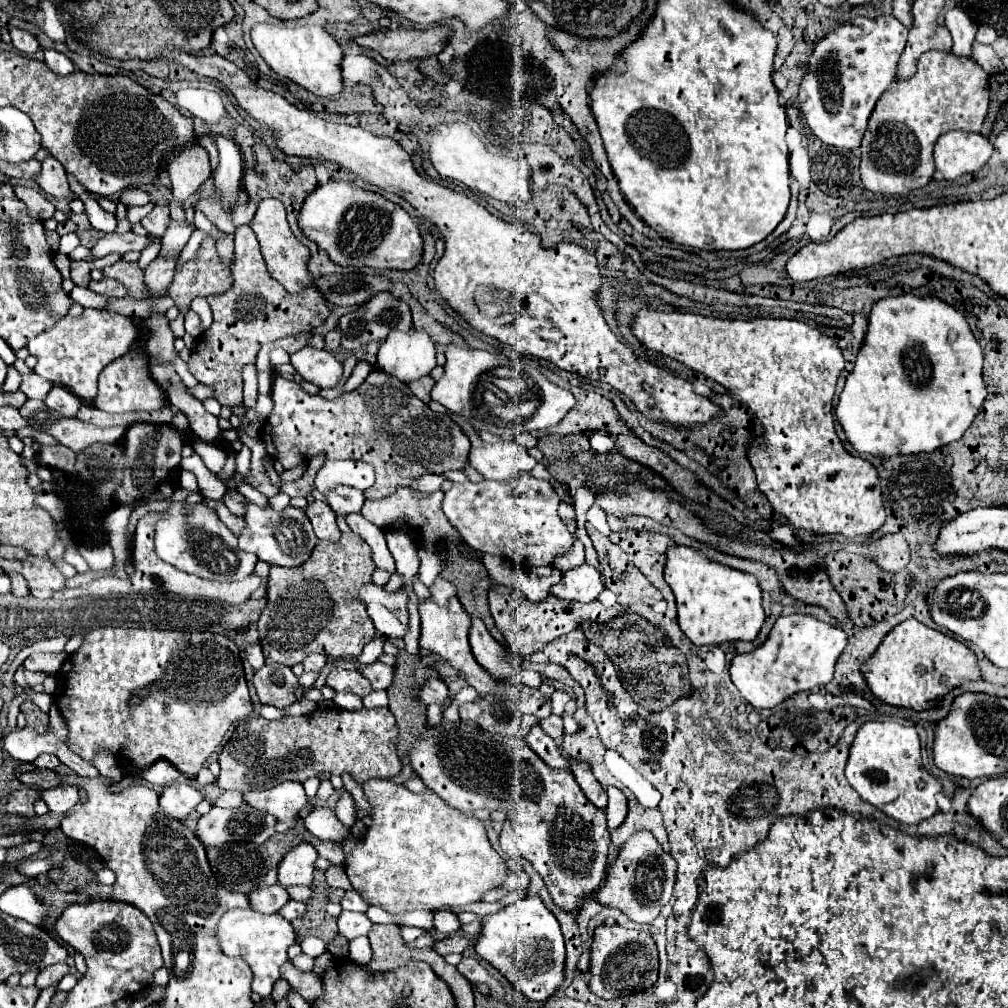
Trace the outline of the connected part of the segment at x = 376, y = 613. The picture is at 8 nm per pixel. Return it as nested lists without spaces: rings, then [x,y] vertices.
[[[366,582],[358,590],[358,600],[366,606],[368,616],[380,634],[402,638],[408,632],[408,592],[404,588],[386,592],[384,586]]]

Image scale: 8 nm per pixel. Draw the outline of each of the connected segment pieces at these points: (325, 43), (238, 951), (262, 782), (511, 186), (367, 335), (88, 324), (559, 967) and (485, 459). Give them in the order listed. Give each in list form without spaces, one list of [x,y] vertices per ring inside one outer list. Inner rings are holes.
[[[256,24],[252,28],[252,42],[276,74],[300,84],[316,96],[332,98],[342,90],[340,62],[344,54],[340,44],[322,26],[286,28],[280,24]]]
[[[246,908],[246,910],[230,910],[218,922],[216,938],[218,938],[218,946],[222,948],[224,954],[240,956],[252,968],[252,972],[254,972],[252,990],[256,994],[260,994],[262,998],[270,998],[272,986],[280,978],[280,966],[288,960],[286,950],[296,940],[292,924],[280,914],[266,916],[266,914],[254,912],[250,908]]]
[[[338,706],[318,708],[306,716],[284,716],[280,720],[250,718],[236,726],[232,738],[220,752],[218,786],[246,792],[248,788],[270,788],[282,780],[304,782],[322,772],[348,772],[358,784],[370,778],[392,780],[402,764],[396,752],[398,728],[388,708],[342,710]]]
[[[444,122],[426,130],[426,134],[430,136],[428,158],[440,176],[458,180],[468,188],[502,202],[518,204],[530,200],[530,166],[524,160],[514,160],[488,152],[480,136],[468,124]]]
[[[382,292],[362,304],[356,312],[348,312],[340,318],[338,328],[342,332],[342,348],[352,352],[368,340],[382,342],[394,324],[400,324],[400,332],[408,332],[412,328],[410,306],[392,298],[388,292]]]
[[[86,308],[80,316],[66,316],[54,324],[48,332],[36,336],[28,342],[28,352],[38,360],[34,372],[42,378],[68,388],[78,398],[90,402],[98,392],[98,374],[116,358],[130,352],[138,338],[138,328],[134,322],[122,314]]]
[[[538,896],[522,898],[520,902],[486,916],[476,952],[506,976],[528,1000],[548,1000],[562,984],[564,938],[556,916]]]
[[[500,440],[472,448],[470,466],[476,468],[484,478],[510,480],[520,472],[530,472],[536,466],[536,460],[514,440]]]

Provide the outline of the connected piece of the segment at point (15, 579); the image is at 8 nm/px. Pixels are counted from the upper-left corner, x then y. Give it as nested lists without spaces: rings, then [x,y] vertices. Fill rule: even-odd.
[[[10,572],[8,576],[10,576],[10,580],[12,580],[12,594],[14,594],[14,596],[26,596],[26,594],[30,594],[30,592],[28,592],[28,584],[26,584],[26,578],[24,578],[22,574]]]

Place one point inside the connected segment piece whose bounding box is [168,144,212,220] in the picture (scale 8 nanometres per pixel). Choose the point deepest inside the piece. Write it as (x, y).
(188, 169)

